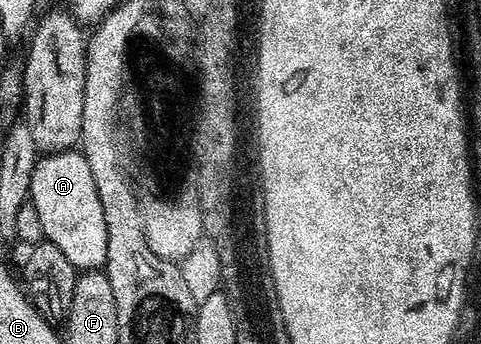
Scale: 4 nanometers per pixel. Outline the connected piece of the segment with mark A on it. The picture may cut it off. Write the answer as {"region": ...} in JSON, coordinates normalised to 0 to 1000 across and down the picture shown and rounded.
{"region":[[[170,436],[91,448],[73,477],[60,584],[85,631],[96,703],[119,712],[156,779],[206,782],[220,767],[227,677],[218,608],[202,561],[193,491],[185,491]]]}

